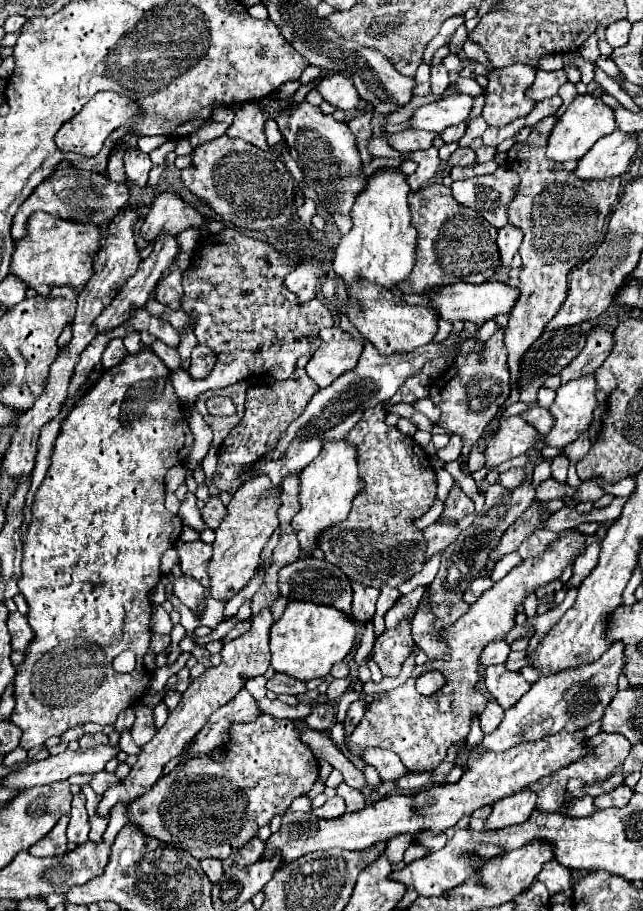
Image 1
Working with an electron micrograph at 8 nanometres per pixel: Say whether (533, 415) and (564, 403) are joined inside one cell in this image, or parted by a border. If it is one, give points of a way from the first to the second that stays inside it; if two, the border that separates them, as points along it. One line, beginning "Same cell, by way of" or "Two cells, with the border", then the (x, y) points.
Two cells, with the border (541, 439), (545, 435), (549, 434), (549, 431), (551, 431), (554, 425), (554, 419), (553, 417), (551, 417), (551, 414), (548, 412), (548, 409)

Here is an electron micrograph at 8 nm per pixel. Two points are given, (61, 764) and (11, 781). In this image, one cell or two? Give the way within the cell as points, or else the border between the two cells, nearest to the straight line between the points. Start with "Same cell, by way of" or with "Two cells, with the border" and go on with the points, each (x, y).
Same cell, by way of (47, 768), (43, 776)

